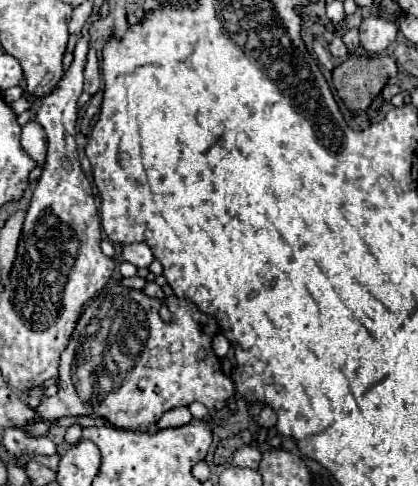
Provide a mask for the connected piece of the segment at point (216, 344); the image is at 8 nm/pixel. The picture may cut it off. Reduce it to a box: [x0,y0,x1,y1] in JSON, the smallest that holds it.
[212,333,230,357]

